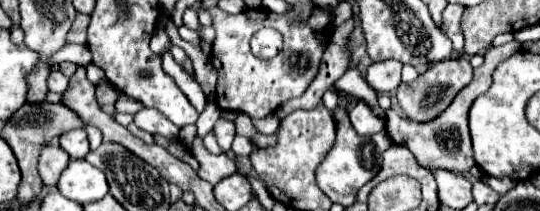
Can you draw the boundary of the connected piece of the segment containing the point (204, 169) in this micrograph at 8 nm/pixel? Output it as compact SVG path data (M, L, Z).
M197 137L195 139L195 145L191 149L193 157L199 161L199 177L209 181L211 185L217 185L223 177L231 175L237 171L237 165L233 159L229 159L225 153L221 155L211 155L205 147L203 147L203 141Z

